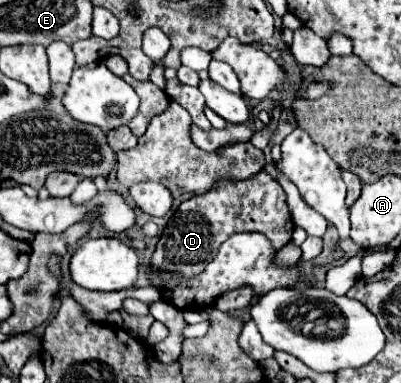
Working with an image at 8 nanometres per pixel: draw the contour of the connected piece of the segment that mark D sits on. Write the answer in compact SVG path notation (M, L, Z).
M265 171L247 181L221 181L217 189L183 201L163 229L151 263L165 271L197 275L197 271L203 271L205 265L213 261L221 243L241 231L263 233L275 249L281 249L287 241L291 241L293 219L285 203L285 191L281 191L281 185L269 179Z

